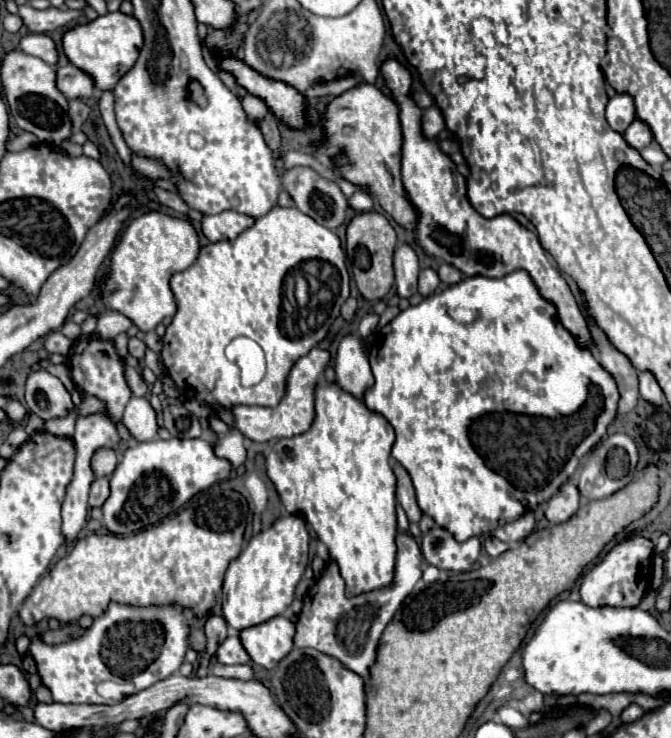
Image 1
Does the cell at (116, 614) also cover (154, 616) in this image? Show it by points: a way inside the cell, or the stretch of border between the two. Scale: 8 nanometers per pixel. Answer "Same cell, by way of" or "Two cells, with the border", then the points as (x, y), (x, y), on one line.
Same cell, by way of (135, 613)

